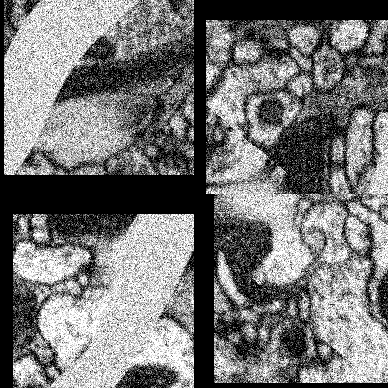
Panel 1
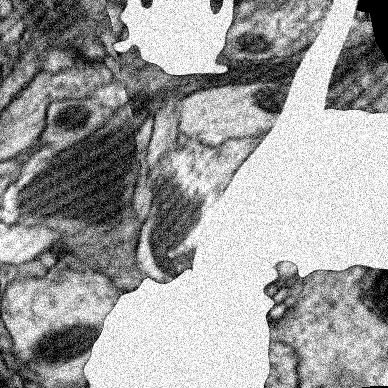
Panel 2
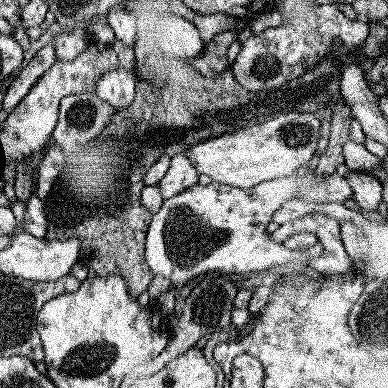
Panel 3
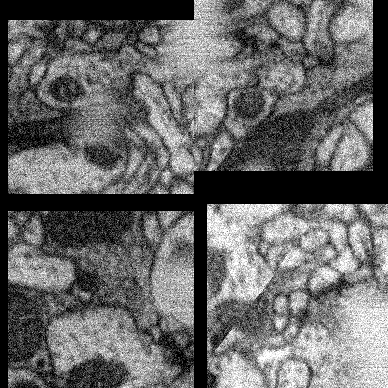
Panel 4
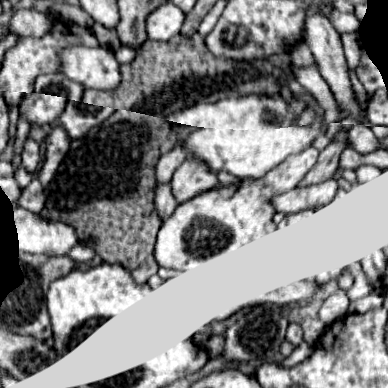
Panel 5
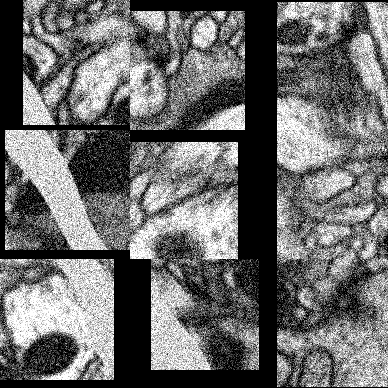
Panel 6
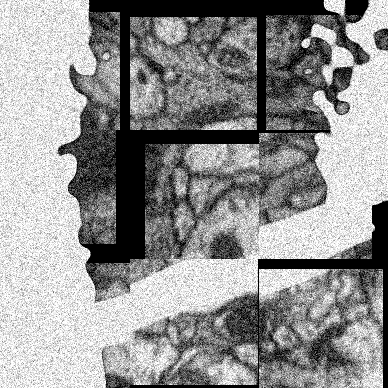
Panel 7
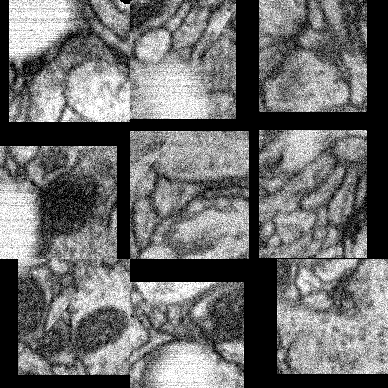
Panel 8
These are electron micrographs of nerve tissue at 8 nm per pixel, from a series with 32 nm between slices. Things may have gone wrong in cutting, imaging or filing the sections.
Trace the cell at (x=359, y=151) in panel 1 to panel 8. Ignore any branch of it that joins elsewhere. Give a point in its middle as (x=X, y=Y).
(x=168, y=198)

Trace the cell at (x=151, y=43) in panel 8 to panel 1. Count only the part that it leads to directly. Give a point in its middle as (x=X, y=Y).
(x=348, y=32)

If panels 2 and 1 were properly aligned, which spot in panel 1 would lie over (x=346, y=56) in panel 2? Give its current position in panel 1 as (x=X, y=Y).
(x=165, y=52)

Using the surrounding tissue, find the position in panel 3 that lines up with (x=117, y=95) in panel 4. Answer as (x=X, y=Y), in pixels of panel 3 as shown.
(x=311, y=63)

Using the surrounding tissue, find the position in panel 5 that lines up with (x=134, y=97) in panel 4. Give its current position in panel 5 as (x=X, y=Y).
(x=310, y=48)

